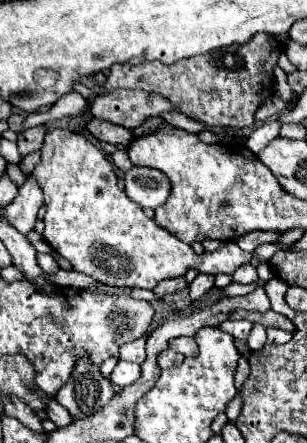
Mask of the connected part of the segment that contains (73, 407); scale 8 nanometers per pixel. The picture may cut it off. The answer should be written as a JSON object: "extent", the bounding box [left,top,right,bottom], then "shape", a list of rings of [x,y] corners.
{"extent":[55,358,115,420],"shape":[[[81,358],[67,384],[55,394],[55,400],[59,400],[59,404],[65,406],[77,420],[103,410],[113,396],[115,392],[111,380],[99,372],[97,364]]]}

